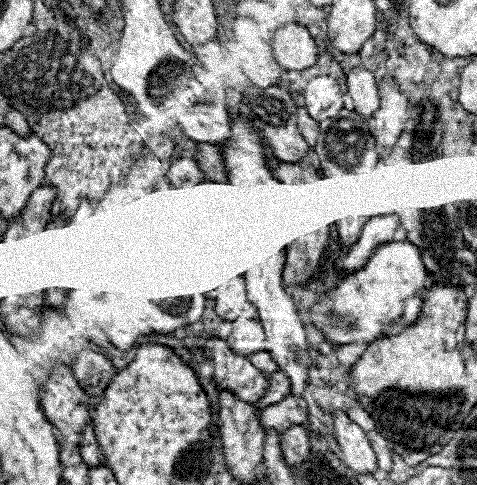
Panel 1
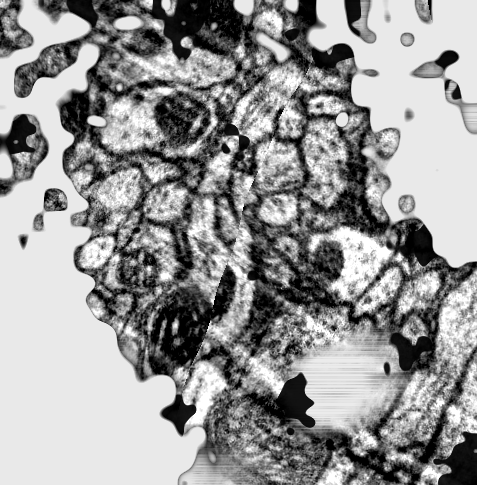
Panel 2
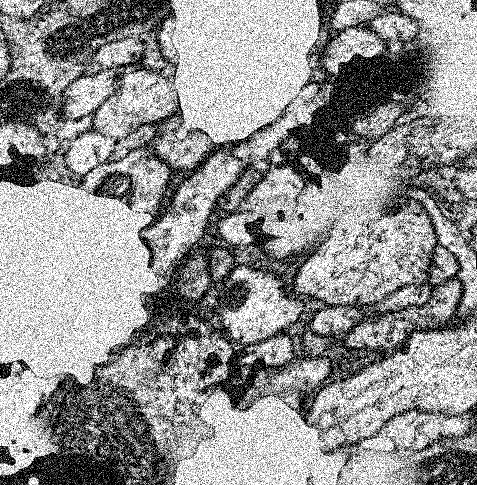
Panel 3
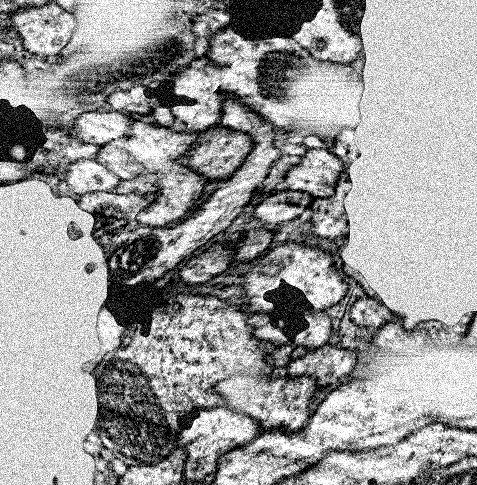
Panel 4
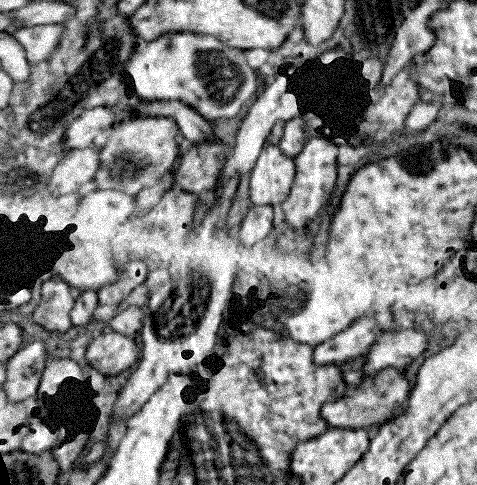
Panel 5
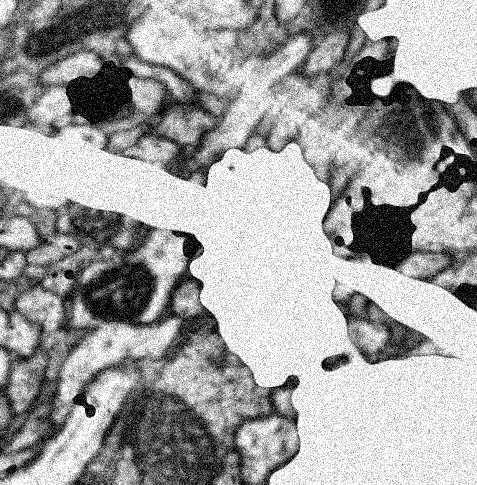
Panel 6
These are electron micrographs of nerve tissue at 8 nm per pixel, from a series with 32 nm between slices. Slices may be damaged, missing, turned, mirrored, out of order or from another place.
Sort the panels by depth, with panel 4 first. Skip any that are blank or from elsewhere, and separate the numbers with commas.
4, 3, 2, 5, 6, 1

